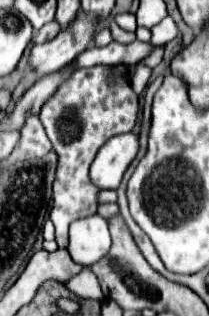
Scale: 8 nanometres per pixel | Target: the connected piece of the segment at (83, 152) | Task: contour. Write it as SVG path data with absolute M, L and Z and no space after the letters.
M96 65L90 69L76 69L76 73L58 89L56 97L50 97L40 111L40 121L58 153L50 219L56 227L56 243L60 249L68 247L68 225L96 213L98 189L92 185L88 169L98 149L114 135L128 133L136 125L138 95L130 85L108 85L108 69L112 67Z

